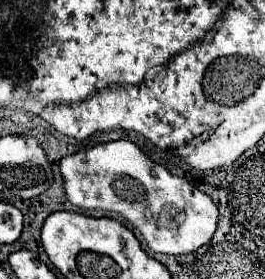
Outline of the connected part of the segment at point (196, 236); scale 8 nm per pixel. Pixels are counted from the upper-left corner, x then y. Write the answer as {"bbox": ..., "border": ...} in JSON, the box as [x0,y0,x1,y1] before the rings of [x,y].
{"bbox":[60,141,218,255],"border":[[[132,141],[100,143],[88,151],[78,151],[60,159],[66,197],[80,209],[114,211],[128,219],[156,253],[184,255],[210,243],[218,207],[206,193],[186,179],[172,175],[166,167],[152,163]]]}

